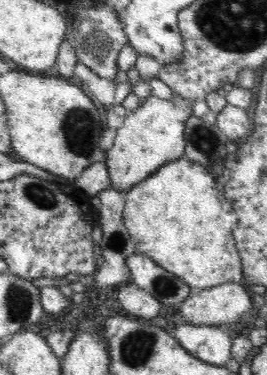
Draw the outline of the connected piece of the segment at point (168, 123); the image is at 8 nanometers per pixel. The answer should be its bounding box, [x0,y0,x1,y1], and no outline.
[105,95,192,192]

